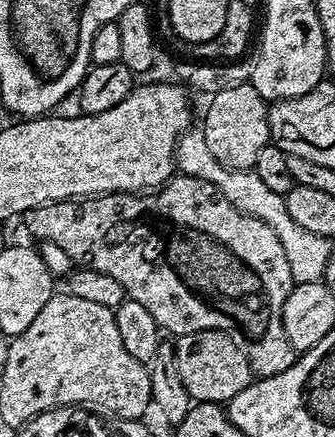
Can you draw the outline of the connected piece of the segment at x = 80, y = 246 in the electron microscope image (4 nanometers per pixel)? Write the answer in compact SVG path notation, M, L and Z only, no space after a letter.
M174 174L166 183L160 187L150 190L148 193L110 193L108 195L91 195L79 199L64 199L54 203L44 203L35 209L26 211L23 216L25 227L37 238L38 244L50 243L60 245L67 249L67 257L77 267L95 269L99 273L107 273L107 277L115 277L119 285L123 285L128 298L139 301L139 305L144 305L151 312L151 317L160 325L162 332L171 333L170 336L190 335L200 331L224 331L227 335L232 335L233 340L241 346L241 351L247 357L249 370L254 376L266 379L275 373L283 373L295 362L295 352L287 333L283 329L283 305L287 297L294 289L294 281L291 277L291 265L287 265L287 253L283 249L283 241L275 237L275 229L231 205L211 181L203 181L199 177L190 175Z

